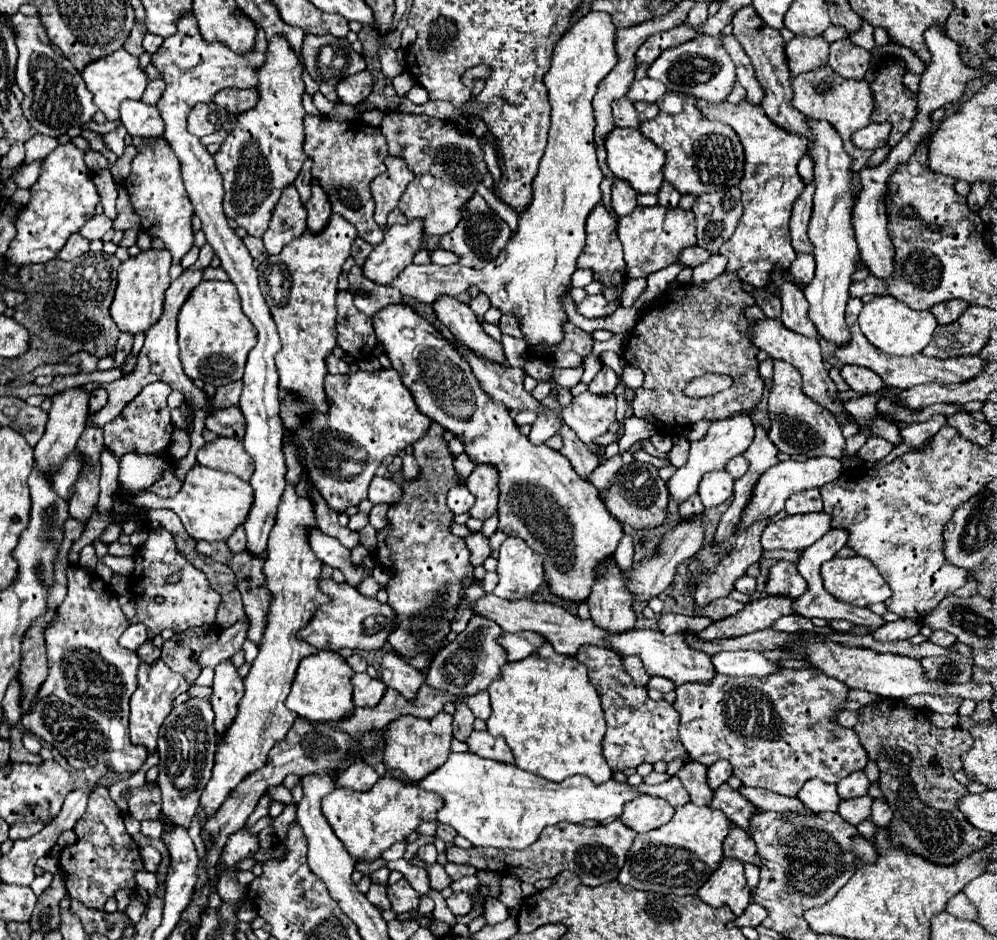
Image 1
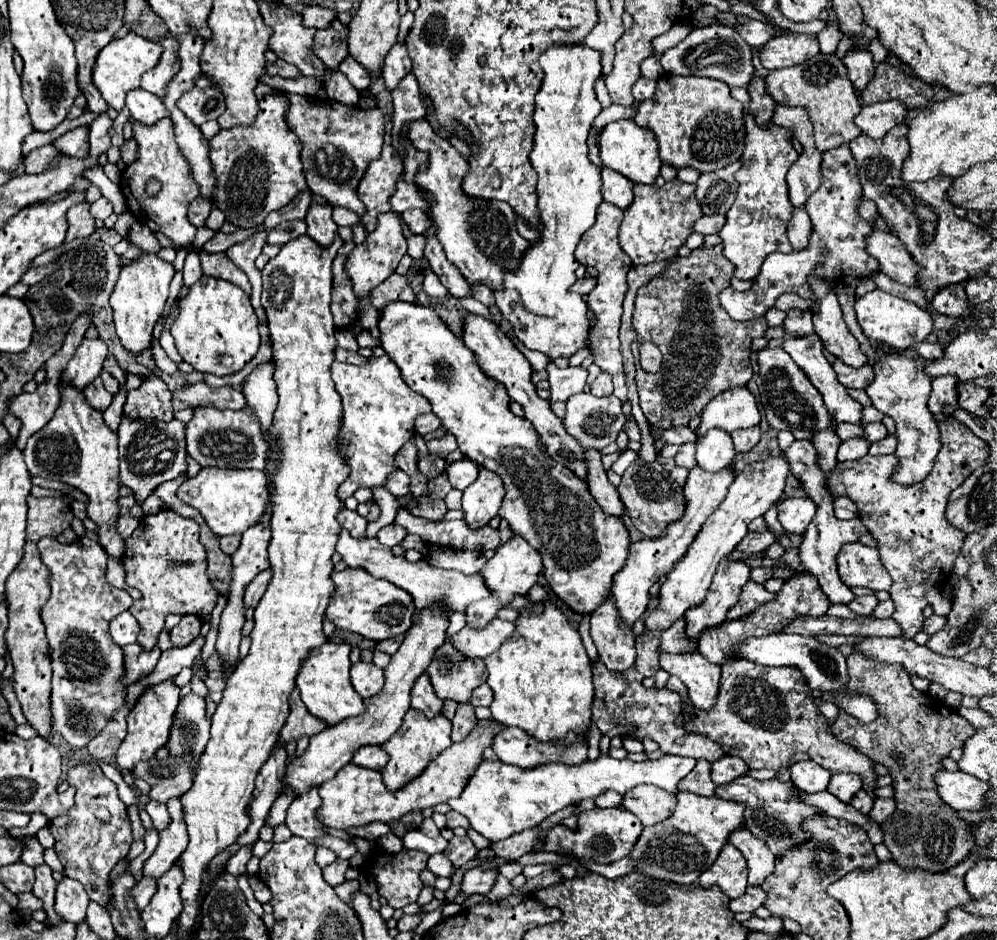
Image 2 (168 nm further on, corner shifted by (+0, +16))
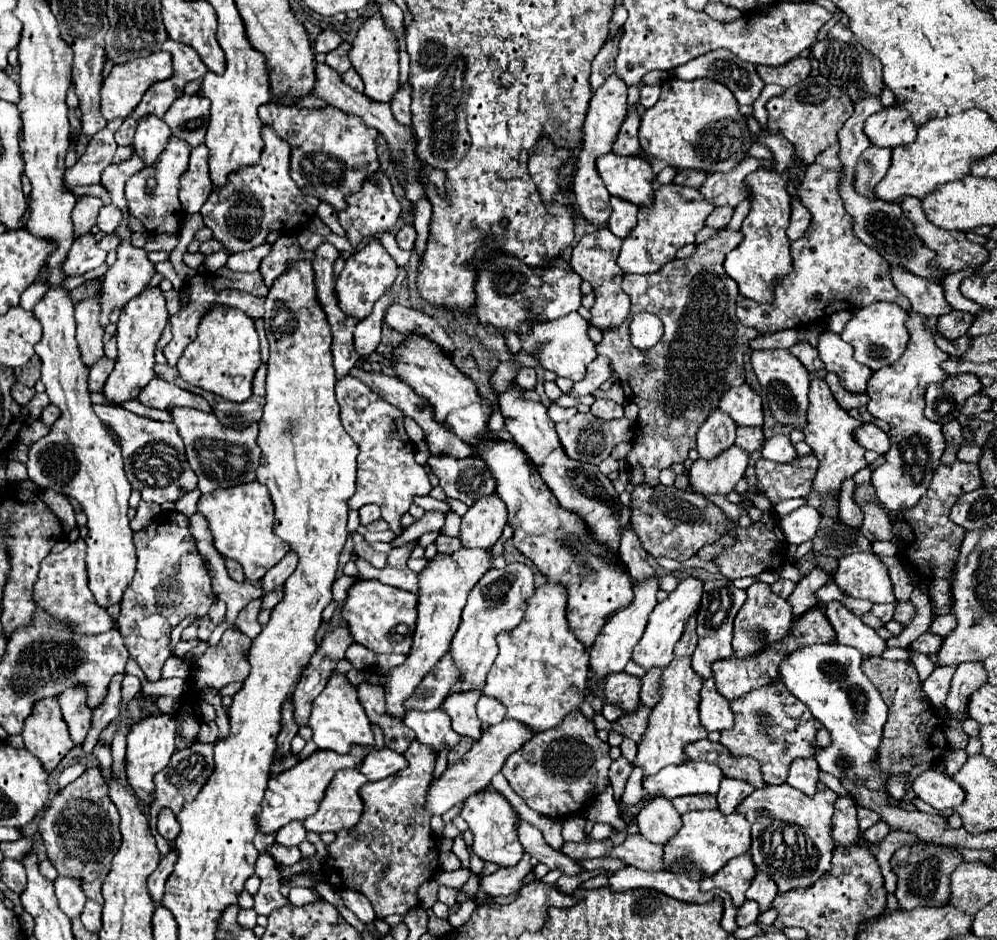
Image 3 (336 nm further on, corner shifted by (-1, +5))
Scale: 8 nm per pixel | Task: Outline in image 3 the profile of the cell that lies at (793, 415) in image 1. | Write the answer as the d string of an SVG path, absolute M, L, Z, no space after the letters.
M763 349L751 353L751 365L753 371L763 387L763 393L767 395L769 411L773 413L775 421L781 425L791 425L795 429L805 427L805 415L807 415L807 391L809 391L809 373L807 369L791 355L787 349Z

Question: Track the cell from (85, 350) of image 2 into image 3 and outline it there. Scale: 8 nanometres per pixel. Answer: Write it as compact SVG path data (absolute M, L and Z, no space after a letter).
M99 295L87 297L75 305L77 319L77 341L83 355L83 363L91 367L99 361L103 353L103 325L99 323Z

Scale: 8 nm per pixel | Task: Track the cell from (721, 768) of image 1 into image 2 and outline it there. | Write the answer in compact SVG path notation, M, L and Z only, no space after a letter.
M722 756L722 760L714 760L712 762L712 780L716 786L732 782L734 778L746 774L746 764L742 762L742 758L734 758L734 756Z

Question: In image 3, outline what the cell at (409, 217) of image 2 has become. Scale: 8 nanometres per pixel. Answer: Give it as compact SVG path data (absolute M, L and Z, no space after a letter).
M409 225L401 227L401 229L397 231L397 235L395 235L397 245L399 245L401 249L407 249L407 251L413 249L413 245L415 245L415 237L417 237L417 233L415 233L415 229L409 227Z

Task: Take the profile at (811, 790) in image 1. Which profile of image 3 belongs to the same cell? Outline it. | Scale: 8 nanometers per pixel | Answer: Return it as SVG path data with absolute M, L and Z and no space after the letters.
M813 757L795 759L791 763L789 777L787 777L787 783L791 787L803 791L805 795L813 795L817 789L817 781L819 781L819 767Z

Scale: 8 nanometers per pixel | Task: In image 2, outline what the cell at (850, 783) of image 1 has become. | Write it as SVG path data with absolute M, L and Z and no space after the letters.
M850 772L834 774L832 780L830 780L830 784L828 784L828 792L832 792L842 802L850 802L852 796L860 788L862 788L862 780L858 780L858 776L850 776Z

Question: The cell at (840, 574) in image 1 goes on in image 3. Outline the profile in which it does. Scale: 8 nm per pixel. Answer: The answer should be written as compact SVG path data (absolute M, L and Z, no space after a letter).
M851 553L839 559L835 583L855 599L869 599L871 603L895 601L887 567L873 553Z

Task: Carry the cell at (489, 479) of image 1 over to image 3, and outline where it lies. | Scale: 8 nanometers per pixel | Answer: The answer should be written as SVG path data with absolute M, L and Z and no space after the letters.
M497 495L475 501L461 519L459 541L463 547L491 547L507 525L507 507Z

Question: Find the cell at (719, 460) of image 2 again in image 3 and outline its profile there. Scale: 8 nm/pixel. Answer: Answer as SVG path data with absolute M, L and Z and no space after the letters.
M719 409L711 411L707 421L697 431L699 457L713 459L721 451L729 449L735 443L735 429L737 429L737 425L727 413L723 413Z

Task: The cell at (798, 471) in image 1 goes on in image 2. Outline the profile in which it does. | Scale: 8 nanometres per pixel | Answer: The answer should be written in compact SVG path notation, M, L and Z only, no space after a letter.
M782 454L782 456L770 456L760 462L752 462L734 478L724 502L716 508L716 512L712 516L708 516L702 530L698 532L698 536L690 544L688 552L684 554L684 558L666 576L666 582L662 584L660 594L658 594L660 606L644 622L648 630L670 628L676 620L680 620L686 614L686 610L690 606L700 604L704 600L718 562L726 554L730 554L734 550L734 546L746 536L748 524L754 518L764 516L776 502L782 500L788 474L790 474L790 464L786 464L786 456Z

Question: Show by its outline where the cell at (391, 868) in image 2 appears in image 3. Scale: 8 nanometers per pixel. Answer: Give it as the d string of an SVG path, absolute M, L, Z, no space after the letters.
M413 741L405 751L405 759L409 761L407 769L401 769L383 781L365 783L359 789L365 805L361 821L349 831L337 833L337 839L327 847L329 855L323 863L325 881L337 889L363 893L371 901L377 917L393 913L405 915L409 909L417 907L417 889L433 879L439 869L439 851L429 827L433 815L423 811L437 757L431 753L431 747Z

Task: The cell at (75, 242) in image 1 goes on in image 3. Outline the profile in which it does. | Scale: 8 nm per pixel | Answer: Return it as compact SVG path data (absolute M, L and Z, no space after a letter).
M85 195L77 201L75 209L73 209L73 223L75 223L75 237L87 235L91 231L91 227L95 225L97 213L103 207L103 201L99 197L91 197Z

